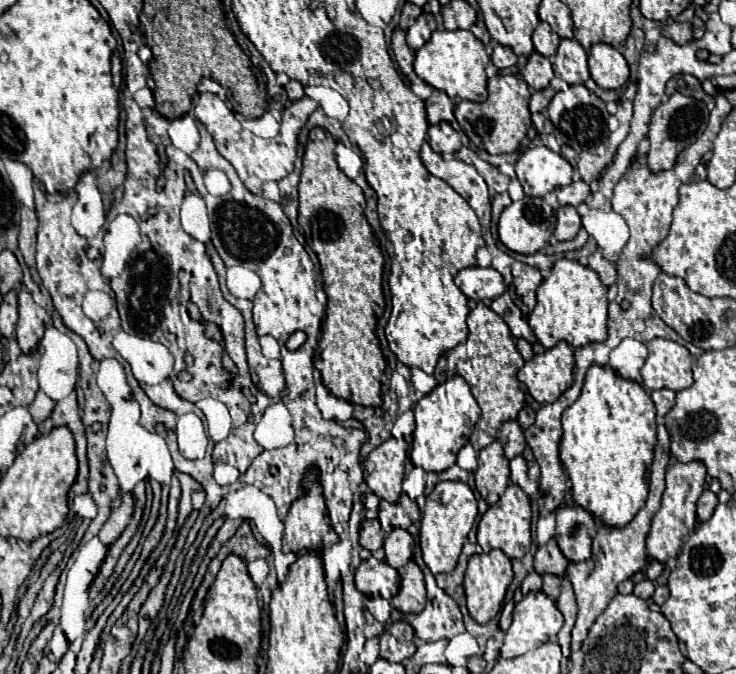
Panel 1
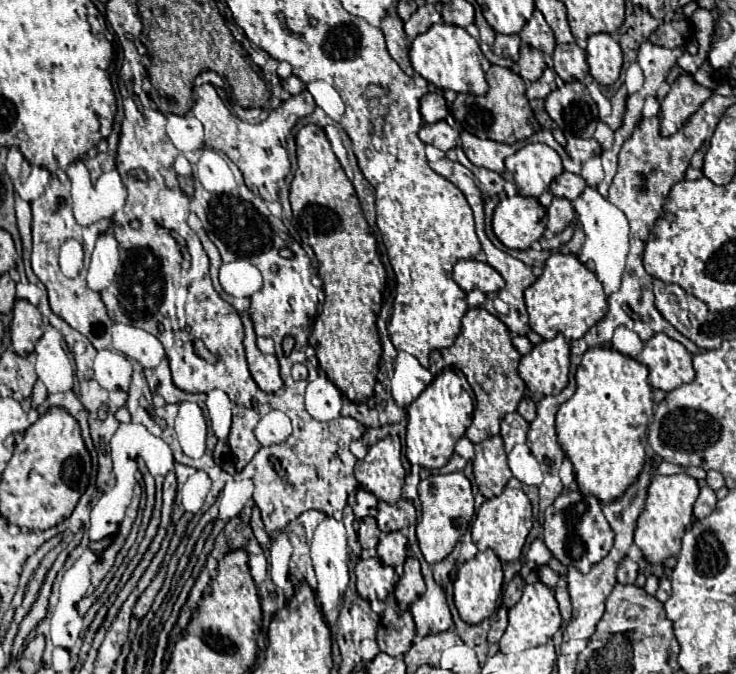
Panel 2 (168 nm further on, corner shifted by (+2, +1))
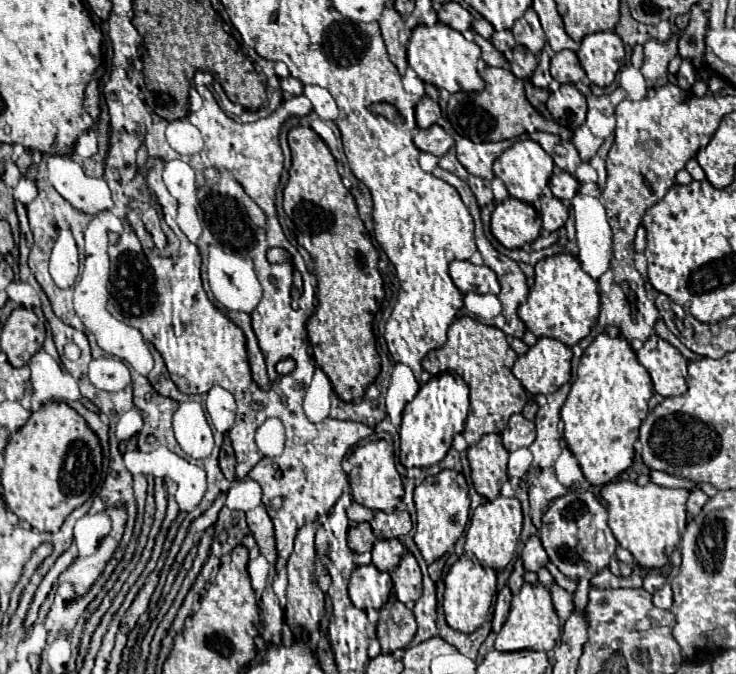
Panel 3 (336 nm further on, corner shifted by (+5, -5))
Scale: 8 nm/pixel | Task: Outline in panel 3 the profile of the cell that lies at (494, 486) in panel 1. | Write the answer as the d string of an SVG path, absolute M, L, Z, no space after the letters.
M500 434L482 436L478 444L472 444L468 448L468 462L472 468L472 484L476 492L488 500L494 500L500 494L504 478L508 480L508 452L502 446Z

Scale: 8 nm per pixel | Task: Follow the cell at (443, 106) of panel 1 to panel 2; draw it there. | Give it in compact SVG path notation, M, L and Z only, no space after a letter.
M429 92L421 98L421 116L425 122L439 122L439 120L445 120L445 116L449 114L449 108L447 108L447 102L441 94L437 92Z

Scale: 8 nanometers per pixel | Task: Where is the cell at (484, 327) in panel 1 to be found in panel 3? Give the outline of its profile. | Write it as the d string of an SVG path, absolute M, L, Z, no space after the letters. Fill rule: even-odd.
M462 316L454 320L448 328L446 346L438 348L431 355L431 351L423 358L422 367L432 376L454 370L464 378L470 388L470 412L464 426L464 438L472 446L480 440L480 436L496 432L500 434L508 418L516 412L522 412L524 404L528 402L526 390L522 388L520 380L514 378L512 366L518 354L510 348L506 334L494 326L486 326L470 316ZM432 356L432 359L431 359ZM434 358L434 359L433 359Z

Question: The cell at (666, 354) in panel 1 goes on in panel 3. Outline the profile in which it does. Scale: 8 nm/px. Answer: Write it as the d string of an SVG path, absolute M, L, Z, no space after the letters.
M650 336L638 350L640 364L652 376L654 390L662 396L680 396L686 392L688 360L660 336Z

